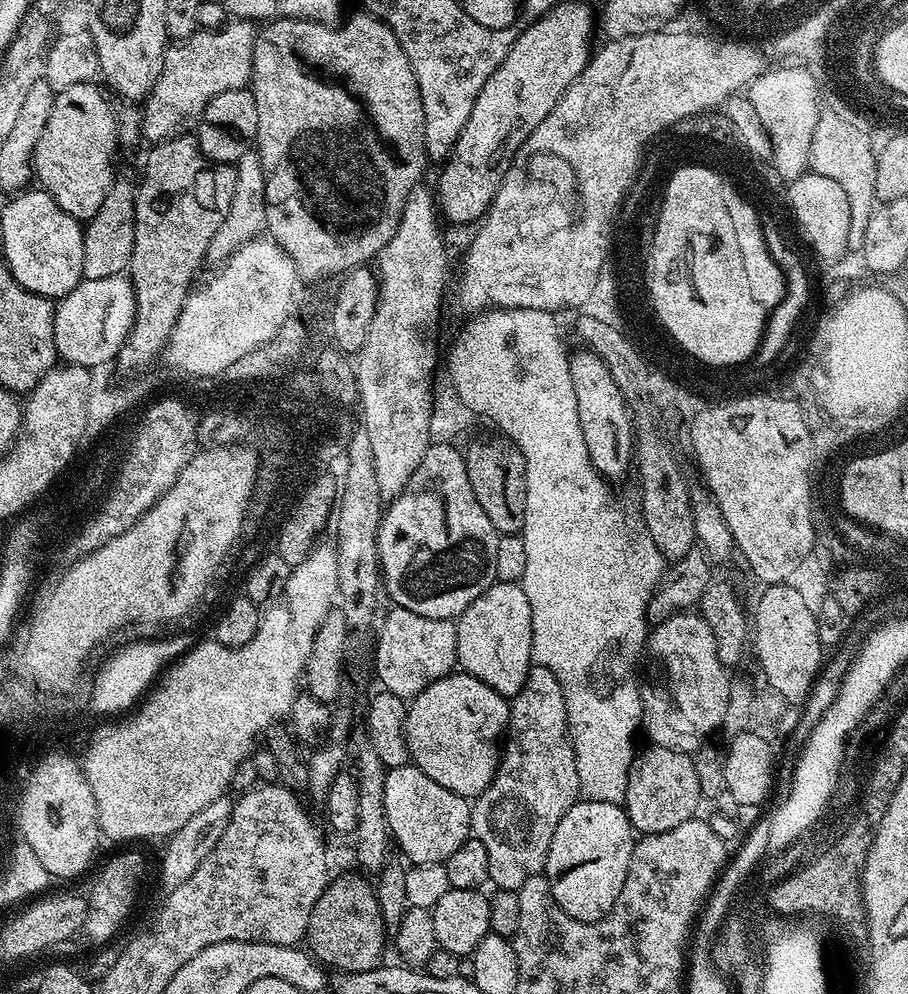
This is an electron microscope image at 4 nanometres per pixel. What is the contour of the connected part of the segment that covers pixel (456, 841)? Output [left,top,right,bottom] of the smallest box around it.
[384,762,472,864]

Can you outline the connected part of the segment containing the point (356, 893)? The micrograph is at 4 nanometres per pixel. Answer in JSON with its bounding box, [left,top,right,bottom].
[307,876,386,972]

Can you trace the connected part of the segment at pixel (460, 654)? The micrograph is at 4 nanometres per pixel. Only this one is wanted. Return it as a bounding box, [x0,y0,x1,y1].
[455,582,534,698]

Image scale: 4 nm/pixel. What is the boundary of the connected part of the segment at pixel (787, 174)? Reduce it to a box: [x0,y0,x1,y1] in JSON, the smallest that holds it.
[750,71,815,182]

